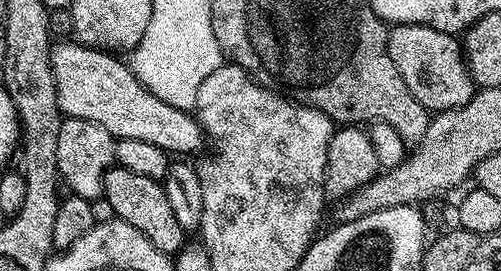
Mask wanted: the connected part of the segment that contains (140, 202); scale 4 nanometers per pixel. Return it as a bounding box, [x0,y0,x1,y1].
[103,166,187,254]

